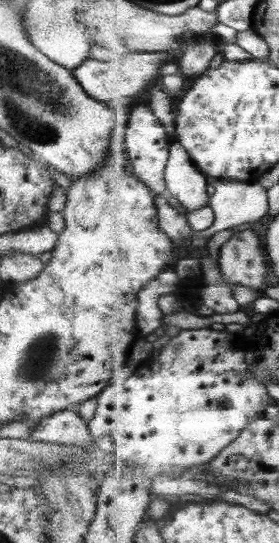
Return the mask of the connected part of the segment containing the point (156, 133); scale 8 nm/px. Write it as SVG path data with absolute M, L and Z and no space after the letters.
M133 102L129 129L126 132L126 152L134 174L158 195L168 195L166 171L168 170L174 139L168 133L166 125L154 121L143 102Z

